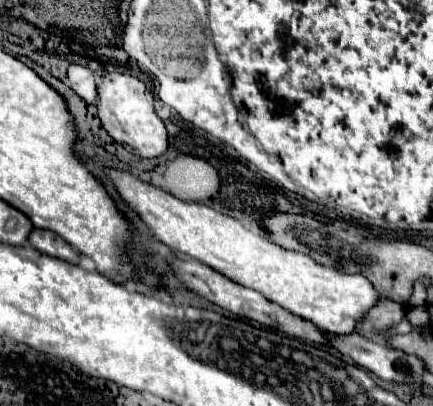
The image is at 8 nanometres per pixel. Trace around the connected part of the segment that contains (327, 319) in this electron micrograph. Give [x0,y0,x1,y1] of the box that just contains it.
[107,171,383,335]

